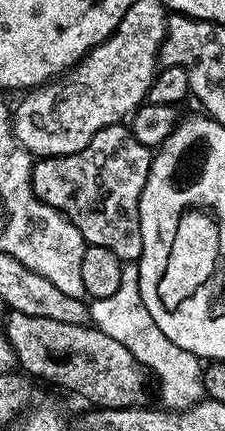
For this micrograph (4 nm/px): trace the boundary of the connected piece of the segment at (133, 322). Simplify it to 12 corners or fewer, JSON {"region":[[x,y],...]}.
{"region":[[139,265],[89,318],[159,380],[164,409],[204,397],[203,364],[141,302]]}

